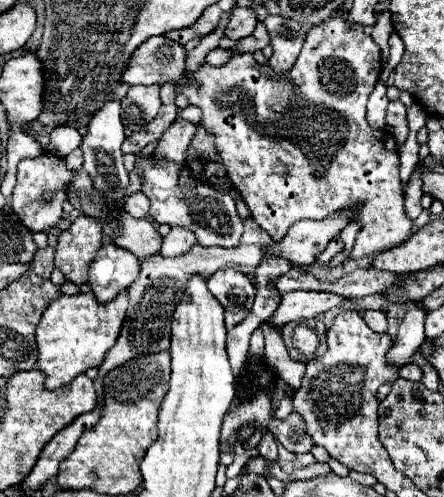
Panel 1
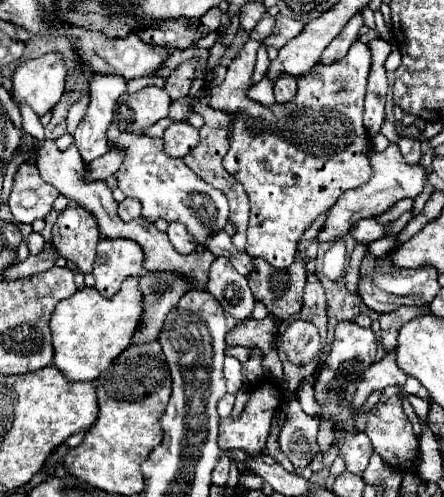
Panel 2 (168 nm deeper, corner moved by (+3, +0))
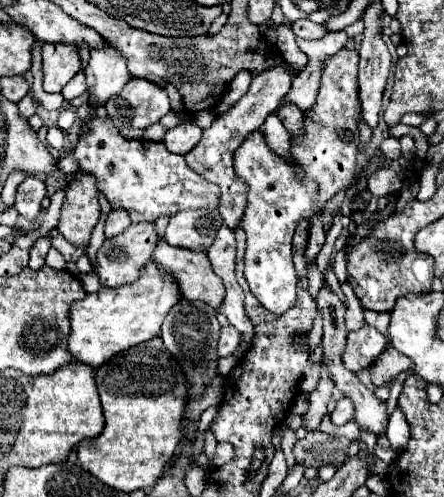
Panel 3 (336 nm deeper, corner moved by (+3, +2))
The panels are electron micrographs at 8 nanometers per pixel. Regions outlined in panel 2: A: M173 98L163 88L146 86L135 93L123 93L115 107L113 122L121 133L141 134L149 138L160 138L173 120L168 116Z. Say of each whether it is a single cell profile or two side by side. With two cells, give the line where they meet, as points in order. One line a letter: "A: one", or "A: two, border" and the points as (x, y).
A: two, border (167, 116), (161, 117), (142, 132)

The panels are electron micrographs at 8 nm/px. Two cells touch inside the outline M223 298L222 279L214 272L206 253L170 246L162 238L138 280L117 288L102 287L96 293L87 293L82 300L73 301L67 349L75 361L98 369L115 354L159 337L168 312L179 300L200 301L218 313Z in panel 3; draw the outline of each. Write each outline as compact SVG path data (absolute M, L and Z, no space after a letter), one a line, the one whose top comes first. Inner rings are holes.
M163 238L158 242L151 261L157 262L161 271L174 276L180 287L183 299L187 301L200 301L211 306L215 313L221 311L223 298L225 298L225 287L222 279L214 272L208 255L204 252L193 252L184 248L170 246Z
M149 261L138 280L117 288L102 287L96 293L87 293L82 300L73 301L67 349L75 361L98 369L115 354L159 337L168 312L181 299L183 296L174 276L161 271L157 262Z

